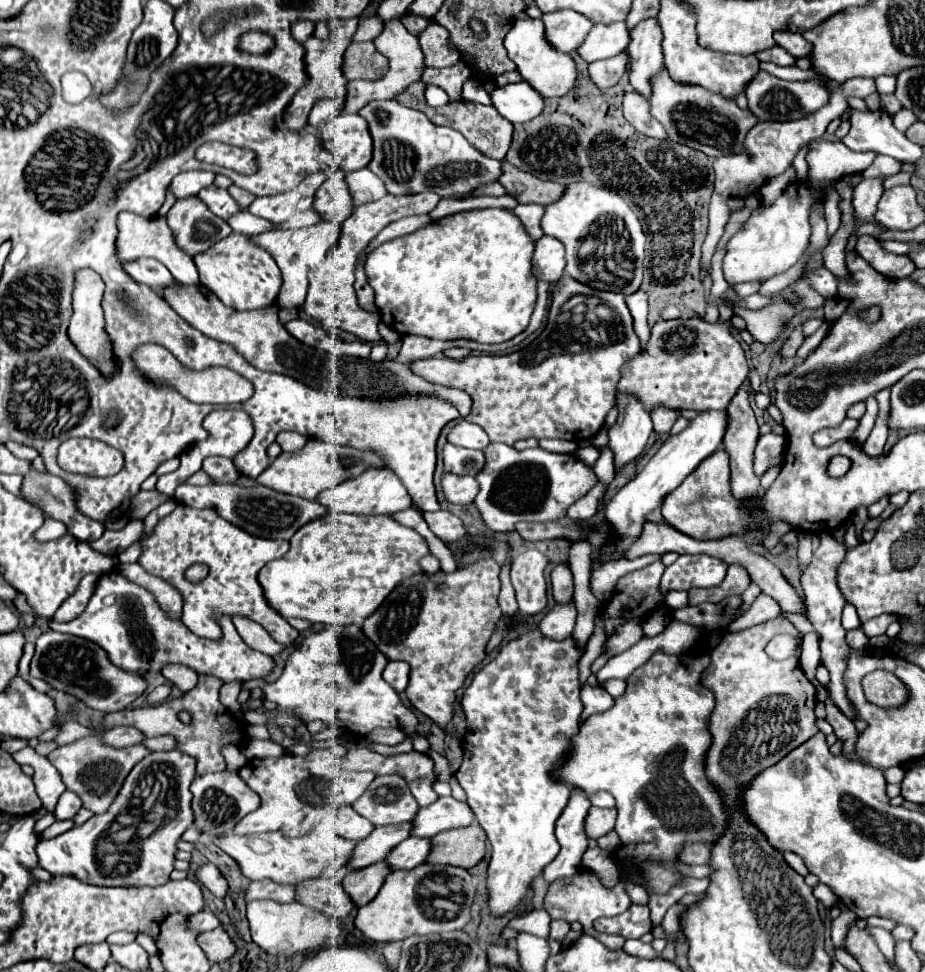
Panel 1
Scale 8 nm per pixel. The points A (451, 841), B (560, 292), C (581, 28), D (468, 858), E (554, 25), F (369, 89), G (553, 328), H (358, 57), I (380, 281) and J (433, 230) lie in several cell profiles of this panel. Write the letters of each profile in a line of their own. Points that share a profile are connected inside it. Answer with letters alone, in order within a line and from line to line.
A D
B G
C E
F
H
I J

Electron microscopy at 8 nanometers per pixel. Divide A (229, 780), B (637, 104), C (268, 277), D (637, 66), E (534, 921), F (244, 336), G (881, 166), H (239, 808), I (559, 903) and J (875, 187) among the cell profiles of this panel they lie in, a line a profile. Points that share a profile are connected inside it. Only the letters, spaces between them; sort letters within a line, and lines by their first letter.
A H
B
C
D
E
F
G
I
J

